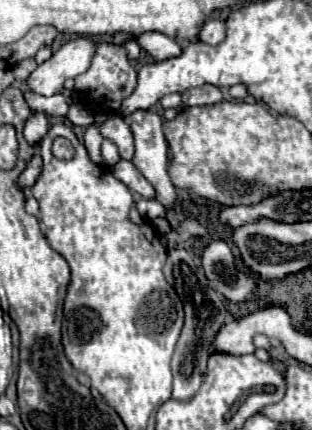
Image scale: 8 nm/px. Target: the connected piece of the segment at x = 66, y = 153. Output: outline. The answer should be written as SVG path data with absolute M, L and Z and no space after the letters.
M57 138L54 140L52 151L55 157L61 160L72 159L75 155L71 143L63 138Z

